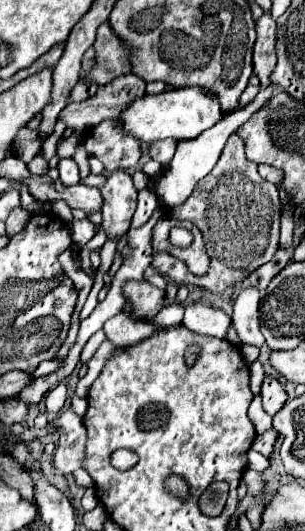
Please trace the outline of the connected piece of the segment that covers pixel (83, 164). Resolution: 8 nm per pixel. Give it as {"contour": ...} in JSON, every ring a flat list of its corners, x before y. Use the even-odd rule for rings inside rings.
{"contour":[[79,143,79,145,77,145,73,159,77,161,77,165,79,165,79,169,81,169,81,177,87,177,91,171,89,171,89,155,87,155,87,151,85,151,83,143]]}

